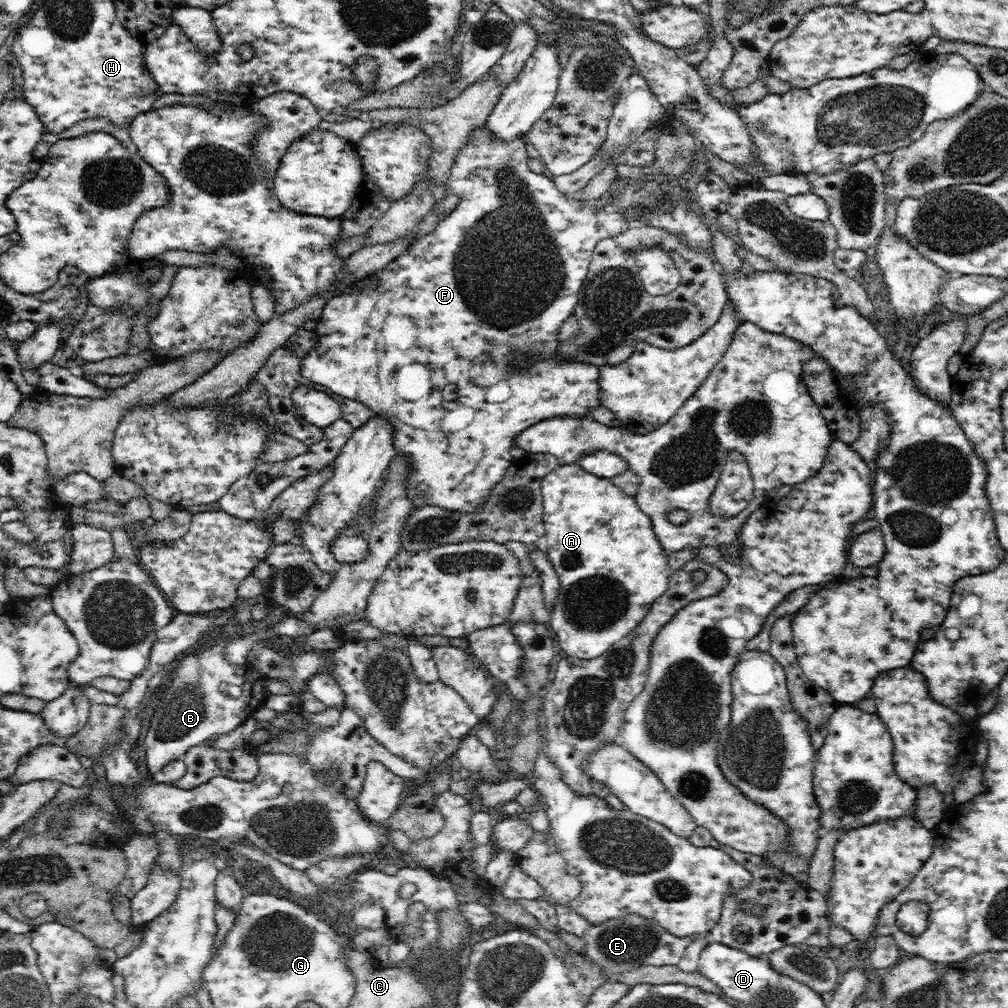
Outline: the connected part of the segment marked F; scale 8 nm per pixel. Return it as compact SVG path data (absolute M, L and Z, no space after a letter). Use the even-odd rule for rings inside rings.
M480 126L480 128L474 129L472 132L472 136L470 136L470 140L466 142L466 146L464 148L460 148L460 152L456 155L454 159L454 164L452 165L452 170L450 170L450 178L448 178L448 182L446 187L449 189L449 193L455 193L460 198L458 204L456 205L453 211L449 212L449 215L446 216L443 220L441 220L436 226L435 230L429 234L421 237L417 242L414 242L402 255L398 256L398 258L394 258L392 262L388 262L382 270L378 270L375 274L370 274L370 282L366 284L366 288L361 288L361 282L358 281L358 290L356 292L350 292L350 294L340 294L340 296L334 296L328 300L328 302L324 305L323 313L319 318L318 328L316 329L316 333L318 333L318 344L304 356L302 360L302 365L300 366L300 372L302 376L308 378L312 383L316 385L316 387L326 388L332 393L336 393L337 395L343 396L348 400L357 400L362 404L365 404L372 412L373 416L379 416L383 418L386 422L389 422L393 428L393 445L396 449L397 454L403 454L408 461L409 473L407 474L407 497L408 500L415 506L415 508L422 508L423 506L437 506L442 510L455 510L456 512L467 512L468 514L472 514L472 512L476 512L486 500L488 500L488 496L490 496L490 492L494 490L494 486L504 478L504 473L507 468L511 465L511 460L513 459L513 455L511 454L512 446L513 446L513 438L520 434L523 430L526 430L529 426L536 424L537 422L548 420L548 418L560 418L568 417L568 418L584 418L584 416L591 416L592 410L601 405L600 402L600 386L598 374L600 374L599 367L594 364L582 364L581 362L576 362L575 360L561 360L555 356L555 350L557 349L559 340L559 330L560 327L564 324L565 320L572 316L575 312L575 308L577 303L581 299L582 295L582 286L584 284L584 279L586 278L587 272L589 271L589 262L595 247L606 238L615 238L619 234L626 232L629 229L628 220L624 219L624 213L615 209L598 209L596 207L596 202L588 202L582 201L580 198L576 197L568 197L558 189L553 183L552 178L547 174L534 174L528 168L528 159L530 154L528 150L526 150L527 140L525 138L516 138L516 140L510 140L510 142L505 142L500 138L497 138L494 134L489 134L489 130L485 126ZM496 344L506 344L508 348L516 348L517 352L522 352L522 354L530 354L534 356L542 356L542 358L550 358L550 361L540 362L540 370L538 370L538 366L536 368L532 368L530 372L522 372L522 374L514 374L514 378L510 378L510 374L506 374L507 370L514 366L508 366L508 364L504 366L498 366L496 364L496 360L494 358L490 358L490 356L484 356L484 354L488 354L490 352L490 348L492 346L496 346ZM454 384L456 386L456 398L454 400L444 400L444 396L442 395L442 391L446 388L446 385Z

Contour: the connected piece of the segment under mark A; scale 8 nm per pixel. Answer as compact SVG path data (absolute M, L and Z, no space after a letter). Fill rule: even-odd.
M576 463L558 465L543 478L541 493L543 496L543 522L545 523L545 536L542 544L560 581L560 594L552 606L552 612L549 612L550 628L558 635L562 652L566 653L568 657L583 660L600 657L607 653L615 642L631 634L632 630L635 630L644 621L652 604L668 589L668 582L674 570L668 564L666 550L662 548L652 530L651 517L640 510L635 496L624 493L620 487L610 483L610 479L590 474Z

